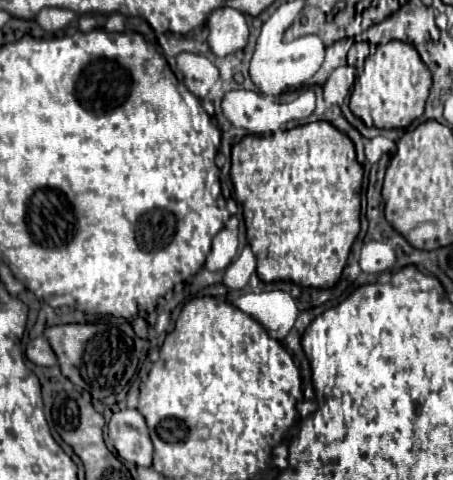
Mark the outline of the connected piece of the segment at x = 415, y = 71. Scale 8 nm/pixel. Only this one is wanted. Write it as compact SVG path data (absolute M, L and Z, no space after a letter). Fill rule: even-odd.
M393 40L389 44L378 45L376 52L367 56L363 74L357 76L350 94L349 108L367 126L407 128L423 114L432 84L432 74L421 62L417 50L405 42Z

